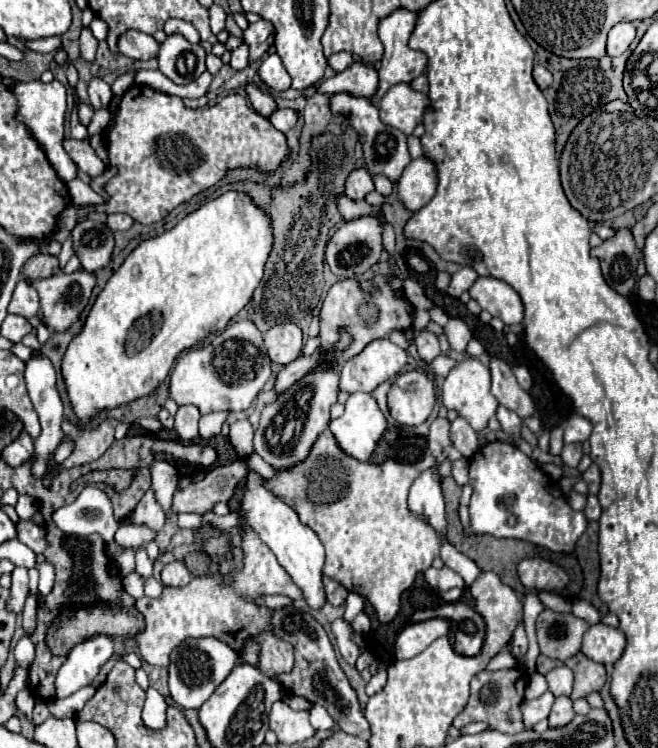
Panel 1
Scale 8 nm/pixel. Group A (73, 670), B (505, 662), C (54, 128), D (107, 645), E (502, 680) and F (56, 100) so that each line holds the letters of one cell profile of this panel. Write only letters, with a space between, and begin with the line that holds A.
A D
B
C F
E

